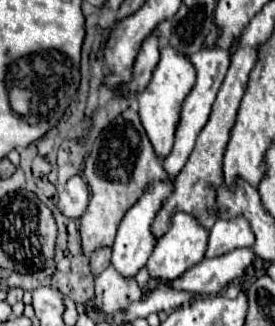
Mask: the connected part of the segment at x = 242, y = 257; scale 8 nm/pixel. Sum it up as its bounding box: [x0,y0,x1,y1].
[146,249,254,295]

